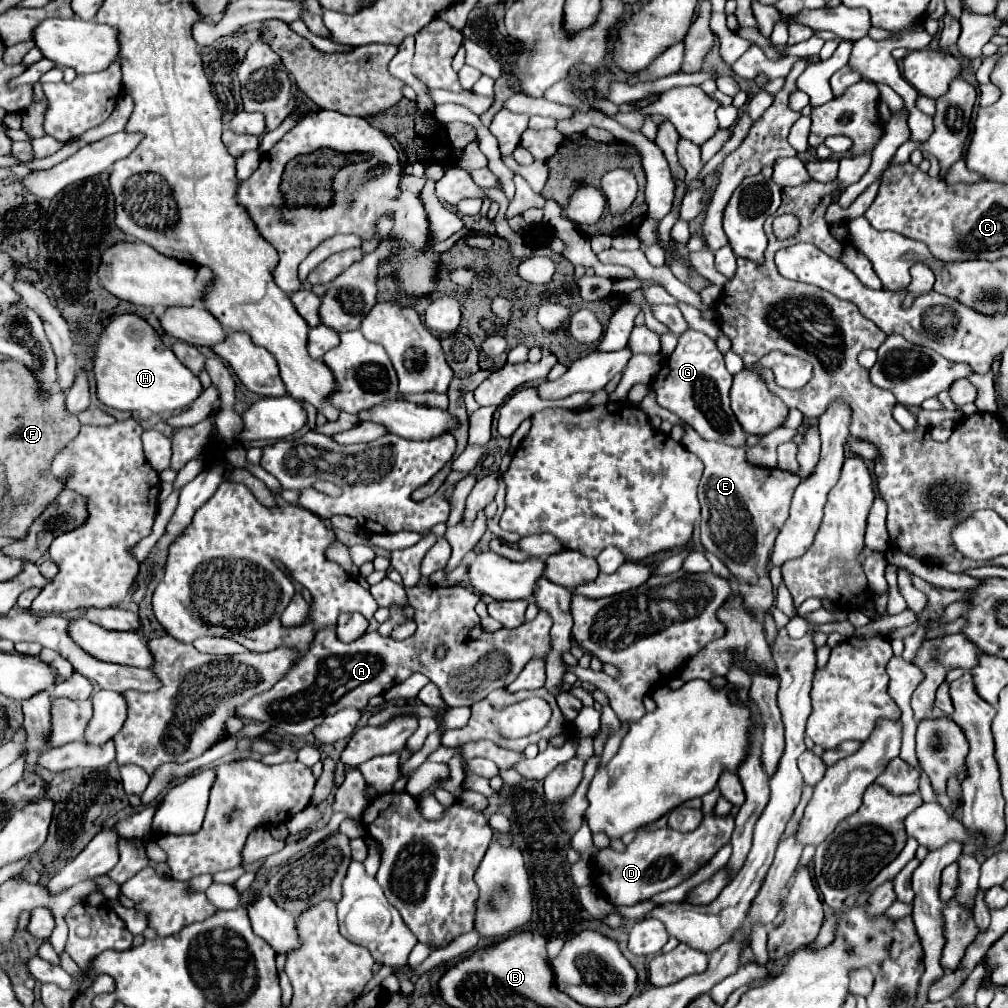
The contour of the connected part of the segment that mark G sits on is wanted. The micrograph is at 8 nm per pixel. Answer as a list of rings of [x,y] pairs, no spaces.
[[[688,329],[680,337],[674,353],[664,361],[650,387],[656,391],[656,399],[662,407],[682,417],[704,439],[744,447],[744,431],[730,409],[730,385],[732,375],[726,371],[724,355],[718,351],[716,343],[708,335]]]

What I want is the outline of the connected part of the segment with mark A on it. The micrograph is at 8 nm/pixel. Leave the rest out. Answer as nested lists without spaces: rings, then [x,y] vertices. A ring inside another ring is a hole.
[[[414,585],[406,587],[406,595],[412,605],[418,605],[418,629],[412,637],[394,641],[372,631],[364,633],[358,641],[342,643],[337,637],[336,626],[322,628],[316,632],[308,654],[293,664],[272,689],[250,697],[242,707],[238,707],[234,717],[270,723],[300,737],[308,735],[324,717],[344,707],[364,709],[370,697],[386,693],[412,673],[424,673],[432,683],[436,683],[446,705],[472,705],[482,701],[492,689],[510,685],[532,658],[546,660],[550,652],[553,622],[545,611],[540,611],[533,621],[518,629],[488,633],[482,629],[480,617],[474,613],[480,595],[470,589],[460,585]],[[440,643],[448,647],[444,659],[434,657],[434,647]]]

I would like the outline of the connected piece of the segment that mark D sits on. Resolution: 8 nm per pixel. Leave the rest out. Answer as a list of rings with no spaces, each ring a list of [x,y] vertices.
[[[718,789],[704,795],[704,821],[692,833],[676,833],[674,829],[662,827],[654,831],[642,831],[634,837],[634,841],[626,847],[624,853],[614,849],[600,849],[594,859],[594,879],[602,889],[604,897],[618,905],[634,905],[642,899],[648,899],[660,891],[680,885],[688,877],[692,877],[700,865],[704,867],[720,847],[730,843],[730,835],[734,831],[734,817],[716,817],[714,807],[718,799]]]

